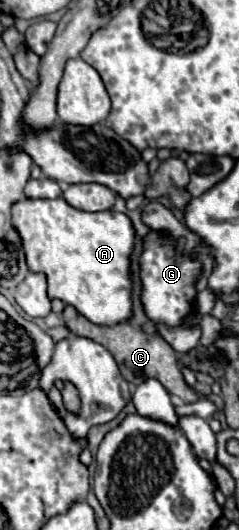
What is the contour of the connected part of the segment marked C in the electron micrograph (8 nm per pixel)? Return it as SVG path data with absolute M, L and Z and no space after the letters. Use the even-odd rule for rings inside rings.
M65 306L63 310L63 320L65 320L65 326L77 334L77 336L85 336L85 338L91 338L95 342L99 342L101 346L105 346L117 366L119 366L119 372L121 376L131 382L131 384L141 384L145 378L157 378L171 394L183 398L185 402L195 402L199 400L199 394L185 382L181 370L179 370L179 364L177 364L177 354L175 350L159 336L159 334L149 334L145 332L143 328L133 328L129 322L121 322L121 324L115 324L115 326L99 326L99 324L93 324L89 322L85 316L81 316L73 306Z

